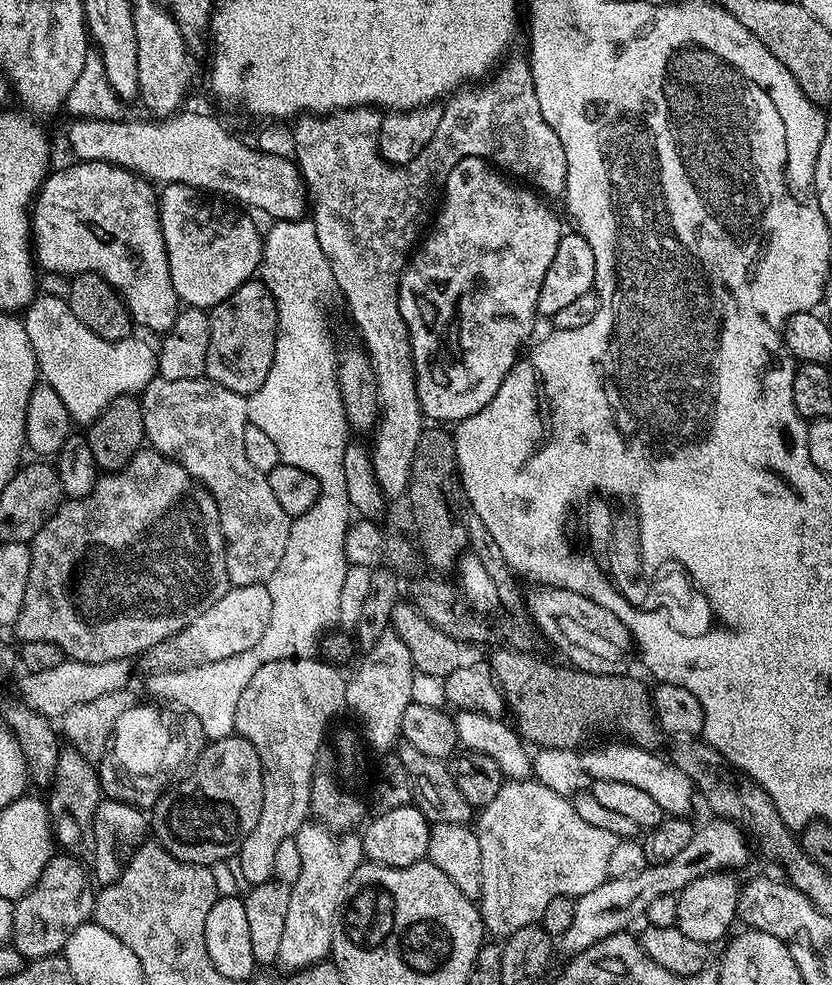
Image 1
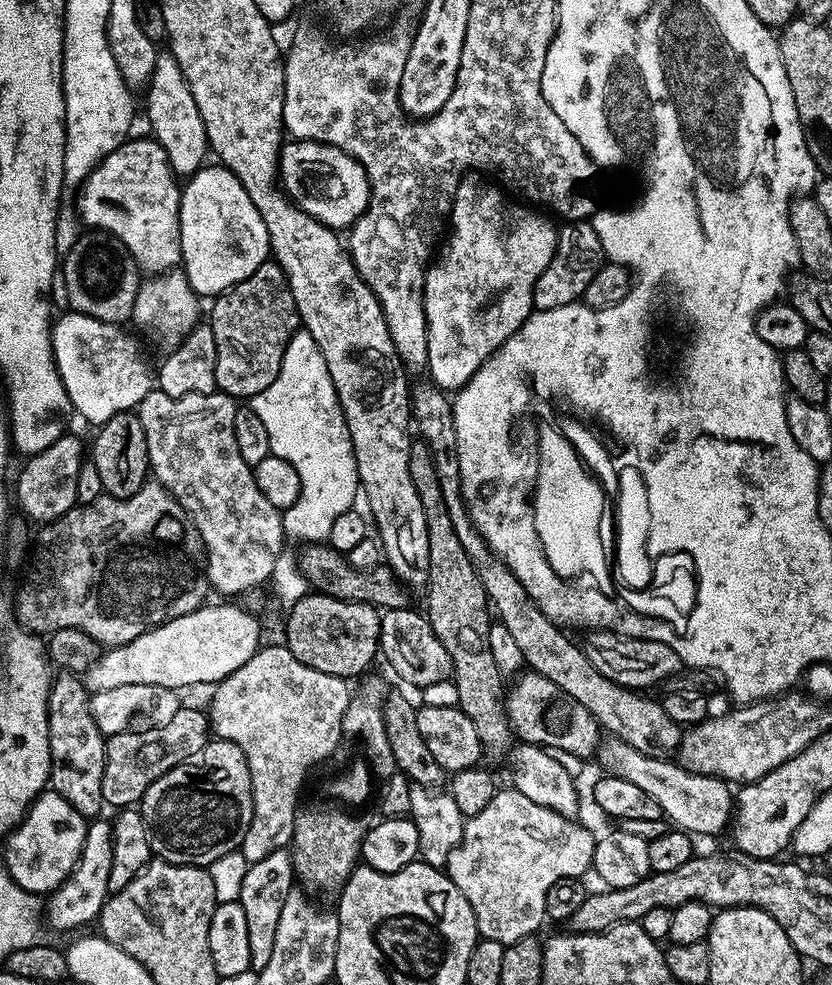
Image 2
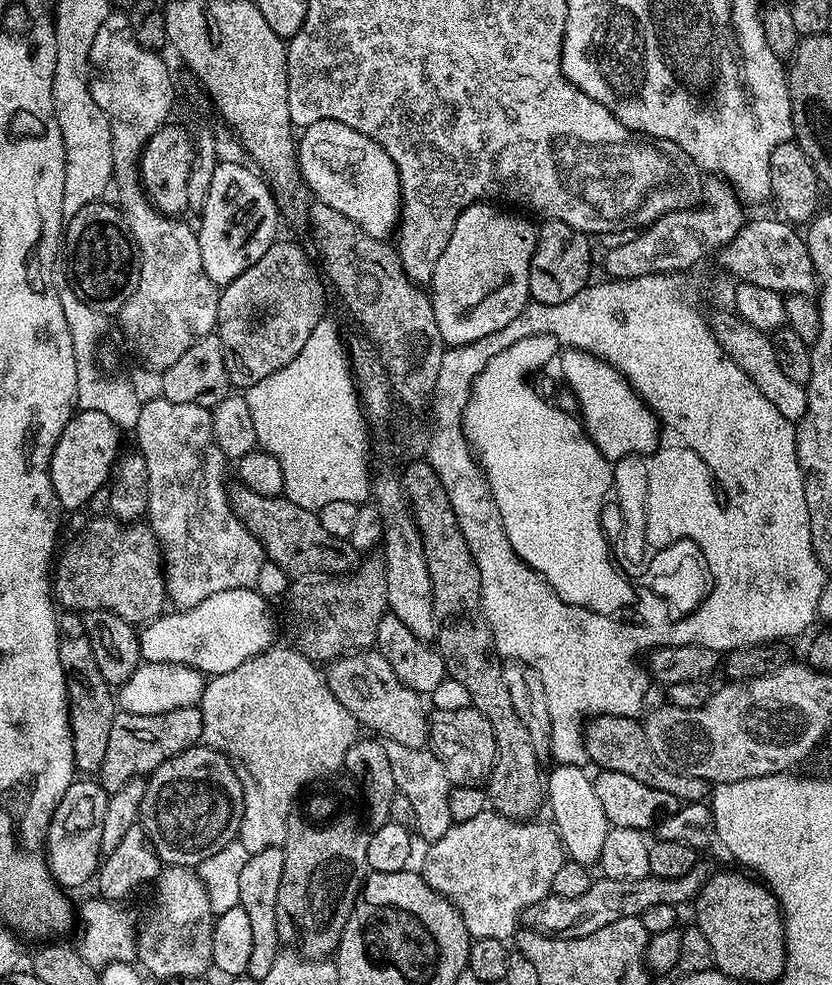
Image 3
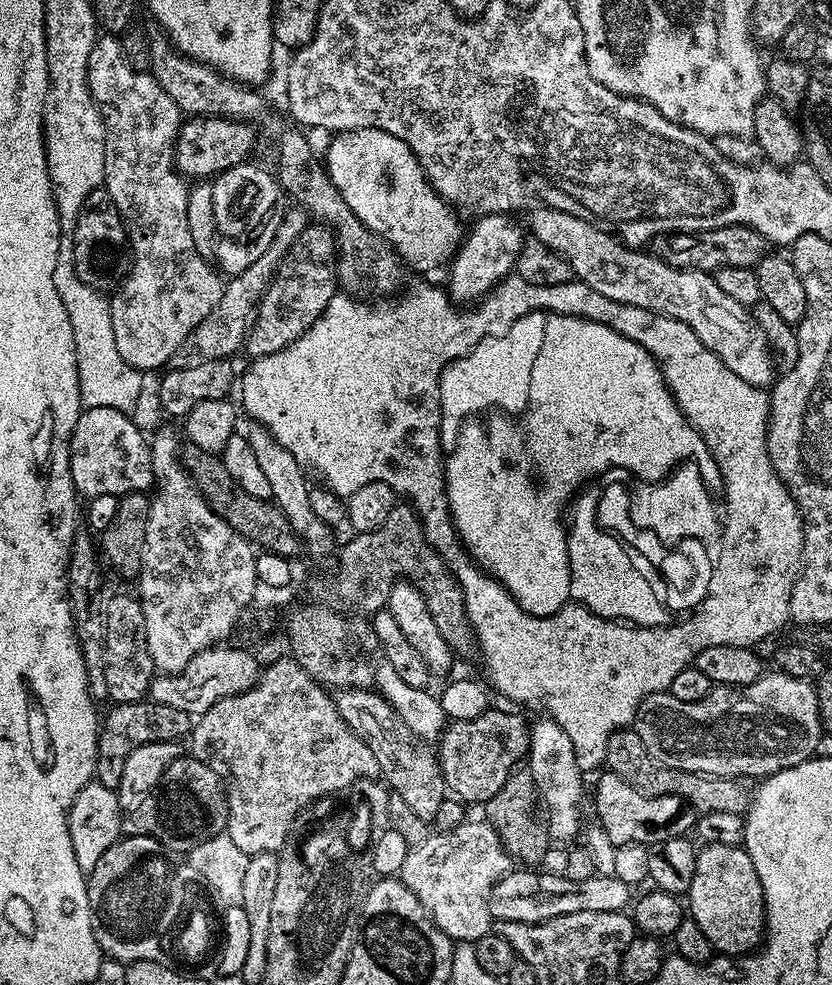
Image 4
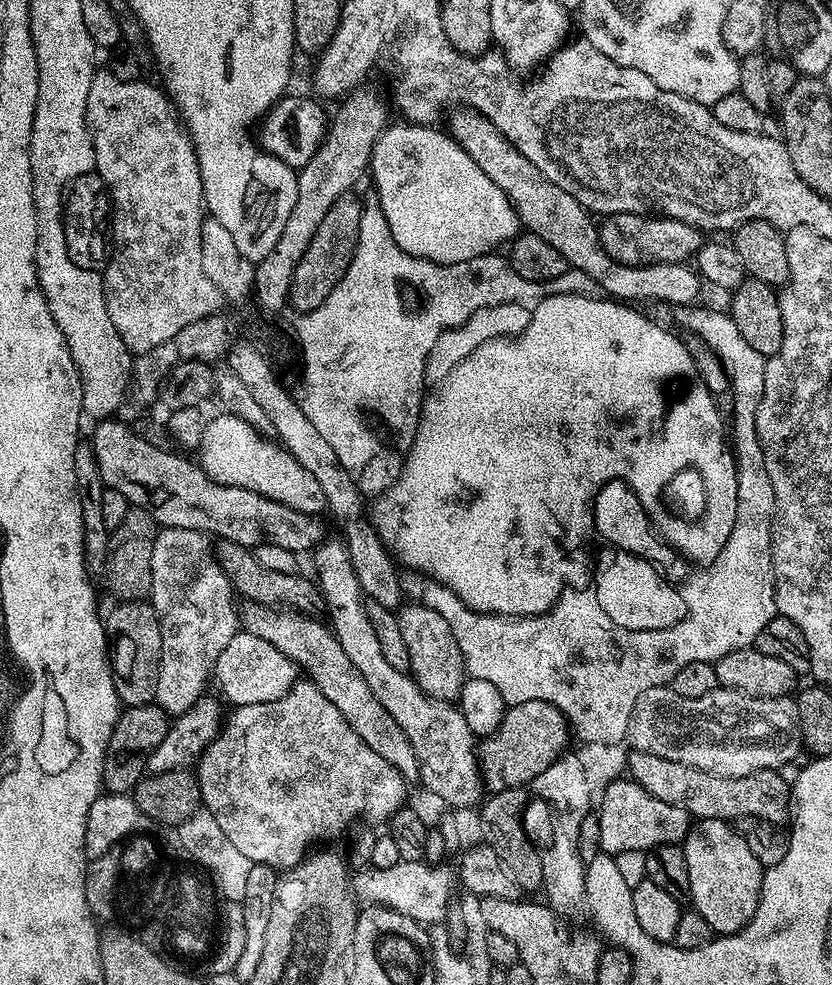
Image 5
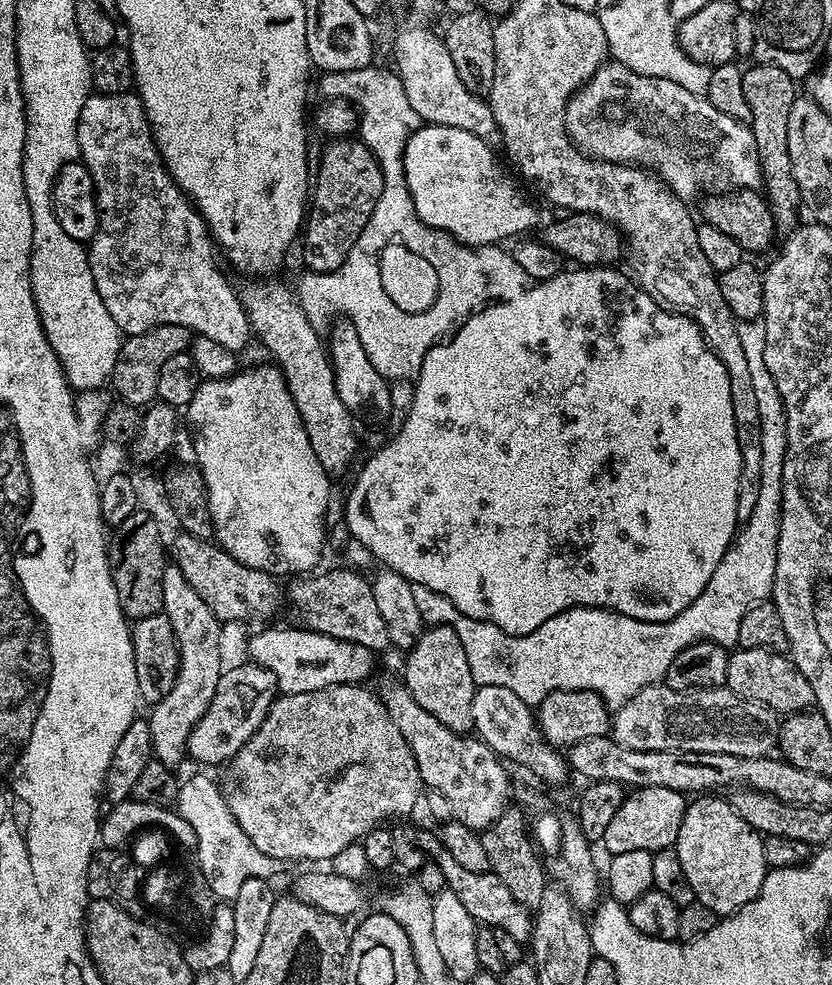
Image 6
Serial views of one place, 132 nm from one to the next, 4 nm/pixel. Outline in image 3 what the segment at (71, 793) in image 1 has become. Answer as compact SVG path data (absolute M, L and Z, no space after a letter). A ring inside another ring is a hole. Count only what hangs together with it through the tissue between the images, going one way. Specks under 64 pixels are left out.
M64 610L59 613L61 641L58 654L62 658L64 677L68 687L68 721L72 731L74 762L80 774L99 773L102 758L106 758L106 745L110 739L110 726L118 711L118 700L113 685L102 678L94 662L94 650L84 629L84 618L79 612Z

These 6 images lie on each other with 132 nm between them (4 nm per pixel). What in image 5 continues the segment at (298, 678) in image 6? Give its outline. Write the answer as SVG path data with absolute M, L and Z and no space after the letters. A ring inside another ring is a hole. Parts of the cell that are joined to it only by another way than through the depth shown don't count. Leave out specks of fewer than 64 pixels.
M240 630L234 638L230 638L222 654L218 654L216 663L212 665L210 680L214 688L216 684L219 699L224 702L229 700L229 705L274 702L298 683L298 669L294 661L270 646L270 642Z

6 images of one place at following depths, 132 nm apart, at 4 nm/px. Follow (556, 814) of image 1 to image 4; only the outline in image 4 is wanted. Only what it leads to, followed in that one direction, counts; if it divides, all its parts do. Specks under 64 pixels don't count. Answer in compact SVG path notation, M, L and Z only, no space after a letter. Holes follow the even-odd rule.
M465 822L453 832L436 832L417 848L409 848L398 879L422 902L433 922L451 940L474 942L493 931L488 899L493 886L513 868L512 857L488 823Z

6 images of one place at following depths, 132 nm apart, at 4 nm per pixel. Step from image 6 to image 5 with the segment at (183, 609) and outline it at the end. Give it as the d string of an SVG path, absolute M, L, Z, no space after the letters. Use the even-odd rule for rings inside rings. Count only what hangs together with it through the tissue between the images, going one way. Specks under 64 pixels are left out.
M160 528L154 538L154 550L150 554L150 578L150 603L158 614L158 626L162 630L162 654L158 662L158 686L154 703L169 717L175 718L190 710L194 702L205 695L207 688L204 687L209 687L212 665L241 627L237 597L232 583L216 560L213 541L198 530Z

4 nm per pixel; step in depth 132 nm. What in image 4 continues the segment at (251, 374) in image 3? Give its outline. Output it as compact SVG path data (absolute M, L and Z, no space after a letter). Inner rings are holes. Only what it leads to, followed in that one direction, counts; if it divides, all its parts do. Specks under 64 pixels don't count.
M309 223L308 227L302 230L302 234L294 238L294 246L290 246L286 258L282 258L252 318L246 341L249 357L274 354L302 338L302 334L306 334L306 330L314 326L322 310L326 310L330 298L338 295L337 255L336 237L333 236L331 228L325 225Z

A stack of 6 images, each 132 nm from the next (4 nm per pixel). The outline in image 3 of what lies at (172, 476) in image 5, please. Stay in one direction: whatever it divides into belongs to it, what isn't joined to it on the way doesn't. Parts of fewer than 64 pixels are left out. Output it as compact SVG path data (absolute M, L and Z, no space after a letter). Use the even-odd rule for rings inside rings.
M96 410L77 411L70 418L70 422L66 422L66 426L54 446L52 457L50 458L50 466L48 467L50 482L54 486L54 494L61 509L83 509L90 496L100 487L107 485L111 481L112 469L122 452L120 436L122 436L120 427L114 422L110 422L110 418L106 418L106 414L98 414Z

